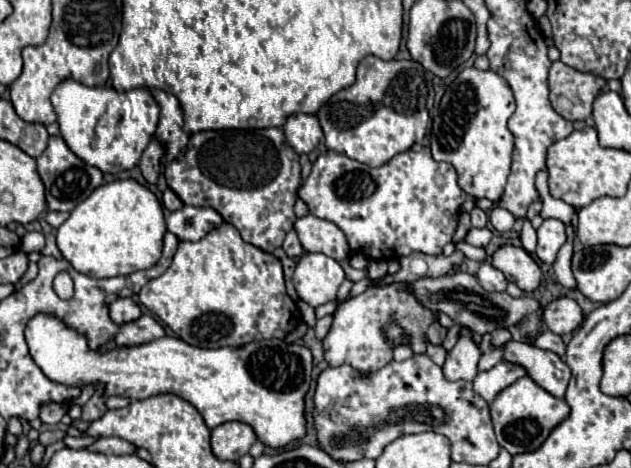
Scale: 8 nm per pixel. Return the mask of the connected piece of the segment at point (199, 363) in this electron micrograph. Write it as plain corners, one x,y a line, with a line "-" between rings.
39,312
25,326
25,342
41,372
59,384
85,388
103,386
105,396
147,400
157,394
177,394
191,402
209,428
229,420
249,424
257,438
273,448
305,436
303,396
309,390
313,356
305,346
283,340
249,342
241,348
197,348
181,338
163,336
139,346
113,350
89,348
87,336
69,328
61,318

